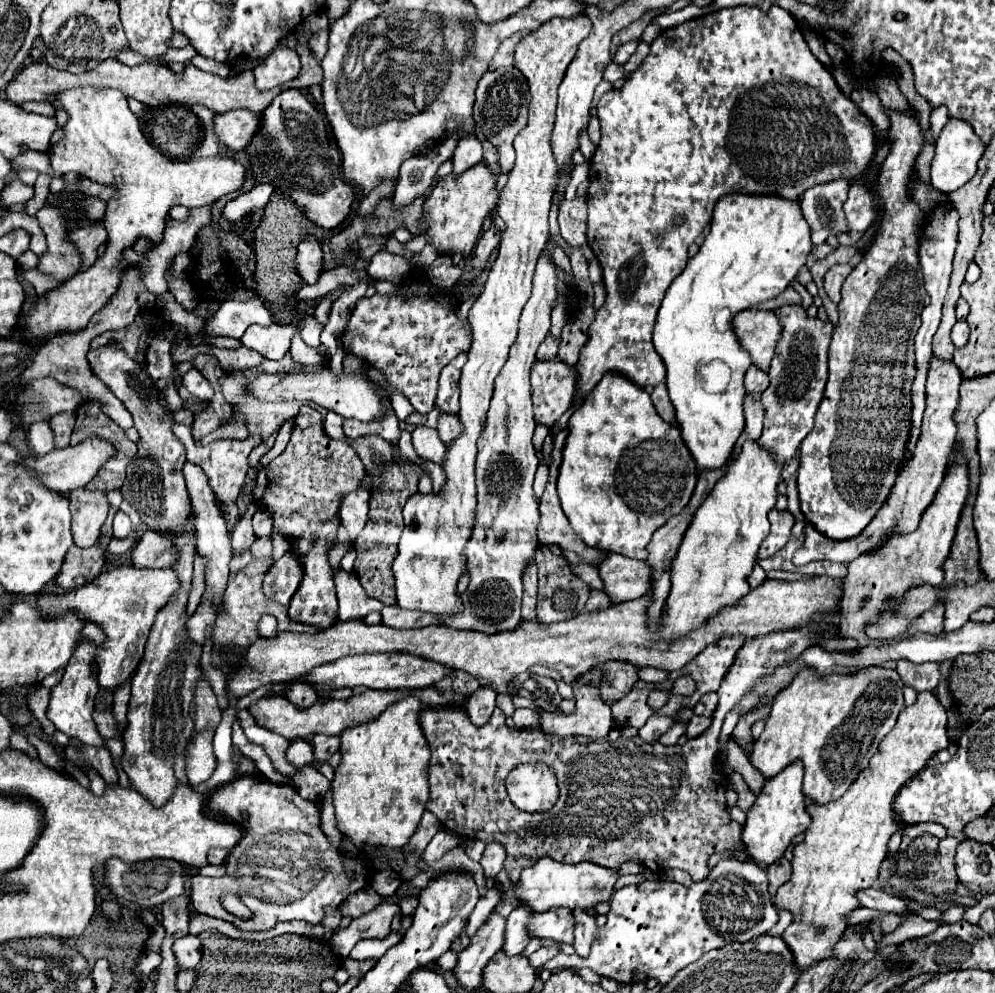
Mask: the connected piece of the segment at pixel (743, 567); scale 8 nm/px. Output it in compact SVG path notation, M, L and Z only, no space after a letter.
M746 440L742 444L742 450L734 460L734 464L728 468L724 478L716 482L710 496L696 510L690 530L686 532L678 556L672 562L672 590L666 600L664 618L662 618L664 638L684 636L704 626L704 622L712 614L716 614L716 610L724 606L734 606L744 594L748 594L750 586L746 582L746 576L752 572L752 566L756 564L756 552L770 532L768 512L776 506L776 486L780 482L780 474L782 474L780 466L776 464L774 456L766 448L762 448L754 440Z

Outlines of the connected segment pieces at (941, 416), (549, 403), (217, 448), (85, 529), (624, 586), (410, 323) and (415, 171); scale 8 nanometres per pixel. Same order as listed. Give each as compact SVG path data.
M932 358L930 370L928 370L928 382L926 382L926 396L928 398L926 398L926 412L924 412L920 442L914 450L912 462L908 462L904 472L898 474L896 484L894 484L886 504L878 510L878 514L872 518L872 522L856 538L830 540L830 538L824 538L814 526L806 524L804 526L804 546L800 550L796 550L796 554L792 558L794 566L804 566L804 564L814 562L814 560L832 560L832 562L846 562L848 564L848 562L856 560L858 556L866 554L868 550L880 546L880 540L886 532L896 530L900 534L908 534L908 532L914 532L918 528L922 512L934 500L934 494L936 494L936 490L942 484L942 478L946 474L948 456L952 452L952 442L956 436L956 424L952 422L952 414L954 414L958 400L960 400L960 394L958 394L960 382L962 382L960 370L956 370L956 366L952 362L940 362L940 360Z
M558 356L550 360L536 360L530 370L530 388L532 388L532 406L536 424L552 426L566 410L572 406L572 394L576 390L576 370L562 362Z
M174 422L174 428L172 432L180 438L180 442L186 446L186 456L188 456L188 462L196 464L202 468L202 472L206 474L208 478L208 486L212 488L212 494L214 494L214 500L216 500L216 506L220 508L228 528L236 528L238 520L240 520L240 510L238 510L238 504L236 504L236 498L238 498L238 492L240 492L240 486L244 484L244 478L246 478L246 472L248 472L248 454L262 444L262 438L258 434L252 434L248 436L246 440L238 442L238 440L218 440L218 442L212 442L208 446L198 446L194 440L192 440L192 434L188 432L186 426Z
M72 490L70 514L72 514L72 538L78 548L90 548L98 542L100 526L108 516L108 500L100 490Z
M608 554L600 566L600 578L606 584L606 594L612 602L642 598L652 592L652 570L648 564L620 554Z
M390 292L360 298L356 302L348 328L342 336L342 344L348 352L378 368L386 382L410 400L416 412L426 414L434 408L440 370L460 352L470 350L472 328L454 308L440 306L434 298Z
M454 130L446 142L438 144L426 154L406 160L400 166L400 180L398 180L396 194L394 194L394 204L398 208L410 204L416 196L430 192L438 166L446 162L448 158L452 158L458 140L460 140L460 130Z

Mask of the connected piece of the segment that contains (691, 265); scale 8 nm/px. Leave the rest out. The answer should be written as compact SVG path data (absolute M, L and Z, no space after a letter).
M752 194L724 196L714 208L710 232L704 244L698 254L690 258L686 270L676 278L676 282L672 282L658 310L652 344L666 366L668 396L674 404L682 440L696 462L698 474L704 470L724 468L744 430L744 374L752 360L734 334L734 316L784 292L798 270L806 264L812 250L808 224L800 218L798 204L800 202L784 202L784 198L756 198Z

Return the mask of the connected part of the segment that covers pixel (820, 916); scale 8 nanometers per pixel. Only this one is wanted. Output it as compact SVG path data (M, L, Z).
M920 692L918 700L900 712L896 726L880 742L878 752L870 758L870 766L858 774L848 792L822 808L806 806L812 822L804 832L804 842L794 848L792 878L772 896L774 908L784 908L794 916L782 940L790 948L798 972L834 954L836 942L848 928L848 912L860 908L856 894L870 888L878 878L888 840L898 830L892 810L898 790L942 748L948 748L946 710L932 692Z

